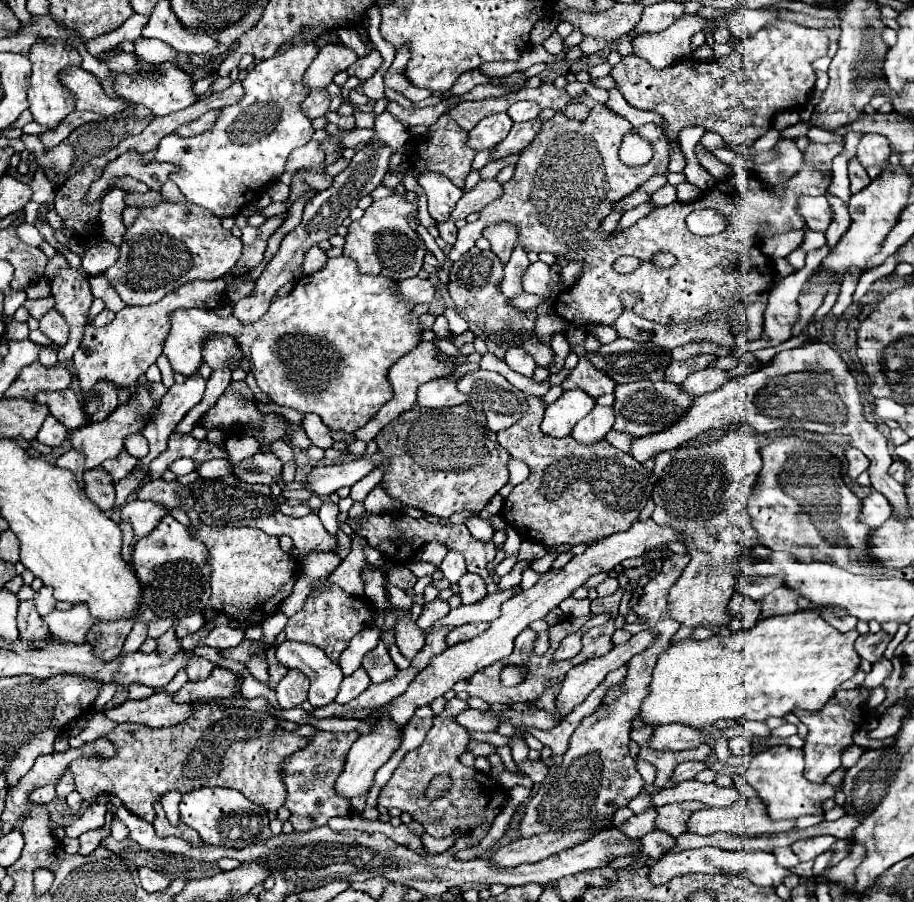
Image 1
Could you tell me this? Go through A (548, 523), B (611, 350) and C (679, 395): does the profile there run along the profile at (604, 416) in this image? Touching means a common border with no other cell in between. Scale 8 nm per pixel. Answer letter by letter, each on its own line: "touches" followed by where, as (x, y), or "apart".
A: touches (586, 442)
B: apart
C: touches (613, 417)

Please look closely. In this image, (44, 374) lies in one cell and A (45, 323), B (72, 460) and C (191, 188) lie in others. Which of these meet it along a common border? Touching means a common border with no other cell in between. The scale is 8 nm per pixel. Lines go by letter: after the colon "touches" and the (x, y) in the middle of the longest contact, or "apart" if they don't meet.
A: apart
B: apart
C: apart

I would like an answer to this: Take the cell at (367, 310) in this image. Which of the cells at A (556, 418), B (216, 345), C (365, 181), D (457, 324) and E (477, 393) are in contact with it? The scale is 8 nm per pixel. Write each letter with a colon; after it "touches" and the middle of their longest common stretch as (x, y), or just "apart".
A: apart
B: touches (222, 334)
C: touches (255, 320)
D: apart
E: apart

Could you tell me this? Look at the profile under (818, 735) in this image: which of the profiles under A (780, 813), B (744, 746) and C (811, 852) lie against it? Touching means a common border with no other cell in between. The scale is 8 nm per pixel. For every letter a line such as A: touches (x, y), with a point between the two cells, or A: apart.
A: touches (804, 770)
B: apart
C: apart

